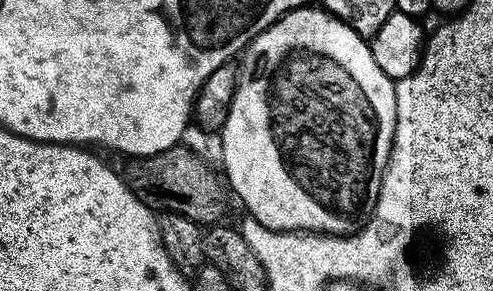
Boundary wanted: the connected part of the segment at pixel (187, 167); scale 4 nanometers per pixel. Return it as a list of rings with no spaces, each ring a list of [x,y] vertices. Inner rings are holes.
[[[178,145],[176,147],[172,147],[171,149],[163,149],[159,153],[155,153],[154,155],[139,155],[136,157],[129,157],[124,160],[125,164],[122,167],[119,167],[119,174],[121,179],[127,186],[131,189],[131,193],[137,199],[138,203],[142,203],[143,205],[147,205],[149,208],[152,209],[155,213],[168,213],[170,215],[182,215],[183,217],[187,217],[191,221],[195,221],[196,223],[202,225],[217,225],[222,222],[221,219],[225,215],[225,191],[227,195],[227,187],[226,184],[223,182],[222,176],[220,174],[217,175],[214,168],[207,162],[203,157],[197,156],[195,152],[191,149],[184,147],[182,145]]]

